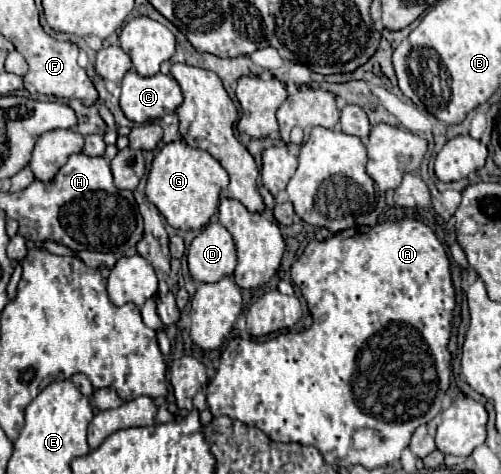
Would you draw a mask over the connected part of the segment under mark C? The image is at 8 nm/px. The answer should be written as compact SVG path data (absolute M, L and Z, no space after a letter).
M130 69L122 79L120 107L134 123L148 123L174 113L182 103L180 85L170 75L142 77Z

